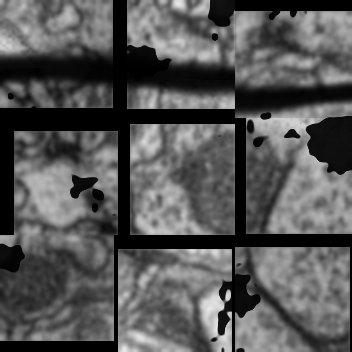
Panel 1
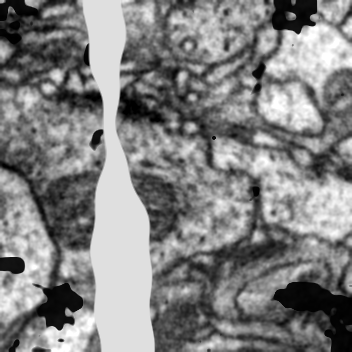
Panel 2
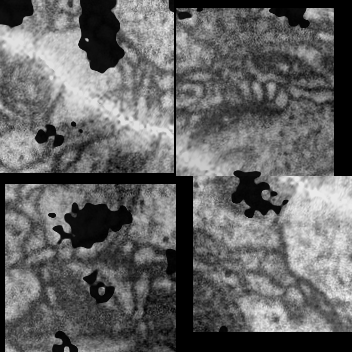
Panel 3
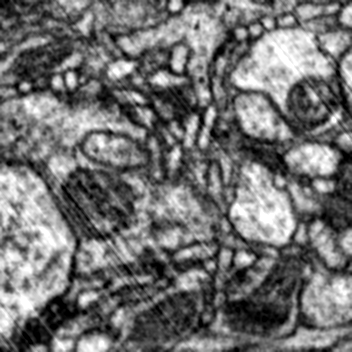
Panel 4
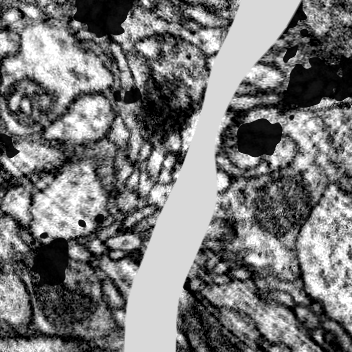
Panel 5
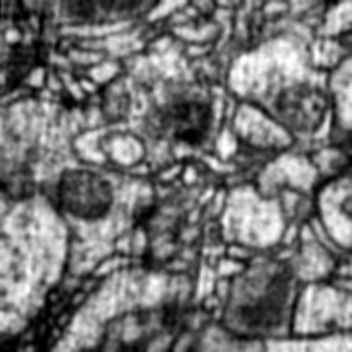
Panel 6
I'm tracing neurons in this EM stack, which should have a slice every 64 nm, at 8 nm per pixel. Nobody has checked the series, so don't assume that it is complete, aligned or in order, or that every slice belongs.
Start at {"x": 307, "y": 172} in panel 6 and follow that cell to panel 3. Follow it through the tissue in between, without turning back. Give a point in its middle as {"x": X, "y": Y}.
{"x": 16, "y": 148}

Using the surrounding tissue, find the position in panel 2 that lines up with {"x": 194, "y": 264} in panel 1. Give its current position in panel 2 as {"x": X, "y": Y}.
{"x": 166, "y": 269}

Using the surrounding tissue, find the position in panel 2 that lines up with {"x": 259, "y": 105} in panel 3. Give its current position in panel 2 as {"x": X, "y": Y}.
{"x": 71, "y": 93}

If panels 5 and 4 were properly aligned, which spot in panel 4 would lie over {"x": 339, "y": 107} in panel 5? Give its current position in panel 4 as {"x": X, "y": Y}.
{"x": 42, "y": 99}

